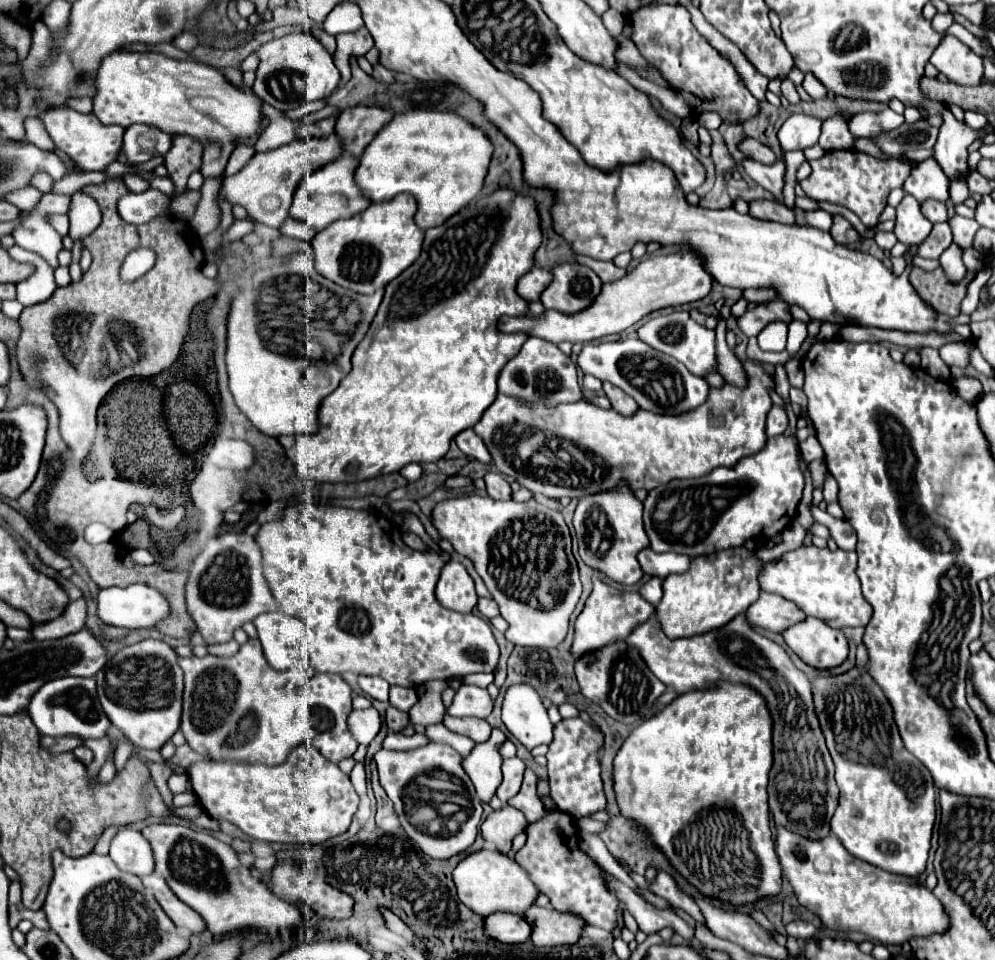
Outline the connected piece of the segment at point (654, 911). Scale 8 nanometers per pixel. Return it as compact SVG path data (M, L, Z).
M619 882L615 884L615 890L623 902L623 906L627 910L631 910L633 918L637 920L639 924L639 930L645 932L645 934L655 934L659 932L661 928L671 927L677 934L682 936L687 942L691 942L694 937L694 930L683 919L681 919L673 908L667 908L667 910L659 910L655 906L651 906L649 902L641 900L627 884Z

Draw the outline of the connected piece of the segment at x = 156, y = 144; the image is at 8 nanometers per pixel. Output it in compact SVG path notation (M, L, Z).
M133 124L125 130L123 152L129 158L129 162L139 164L151 160L153 156L165 156L171 148L171 140L173 140L171 134L159 132L157 128Z

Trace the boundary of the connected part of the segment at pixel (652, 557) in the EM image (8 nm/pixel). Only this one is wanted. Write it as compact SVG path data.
M651 548L641 550L641 554L637 558L639 558L639 564L643 566L643 572L647 576L657 576L661 580L665 580L669 574L685 572L691 562L689 556L681 556L677 552L659 554L659 552L653 552Z

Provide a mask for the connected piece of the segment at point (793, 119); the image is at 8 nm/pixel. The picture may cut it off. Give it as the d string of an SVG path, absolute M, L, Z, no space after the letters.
M793 114L785 120L779 130L779 142L783 150L805 150L807 146L817 144L821 134L821 118L807 114Z

